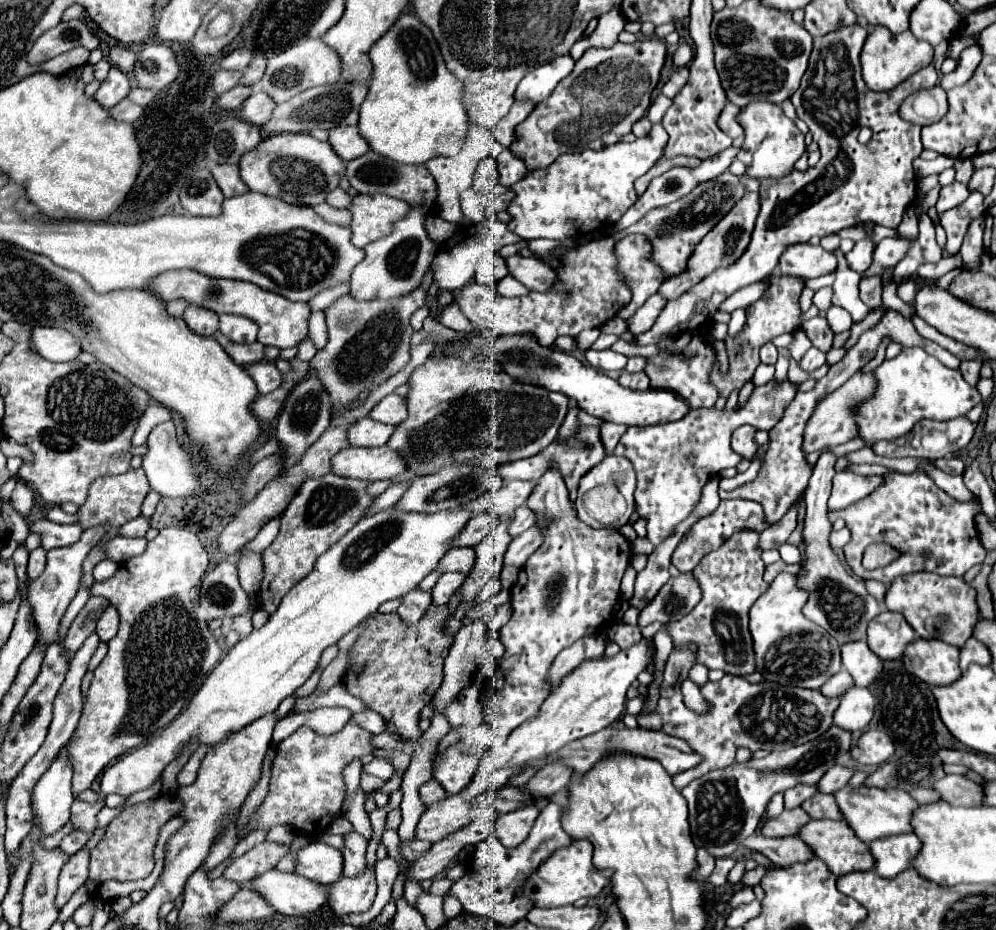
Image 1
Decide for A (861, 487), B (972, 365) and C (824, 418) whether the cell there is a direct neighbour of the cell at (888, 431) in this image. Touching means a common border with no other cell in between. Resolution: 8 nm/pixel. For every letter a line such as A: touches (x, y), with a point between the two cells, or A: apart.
A: apart
B: touches (966, 380)
C: touches (861, 400)

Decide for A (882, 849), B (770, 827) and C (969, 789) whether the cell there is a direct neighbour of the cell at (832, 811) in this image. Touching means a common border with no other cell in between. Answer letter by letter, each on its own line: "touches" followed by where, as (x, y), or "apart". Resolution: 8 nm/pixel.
A: apart
B: touches (806, 812)
C: apart

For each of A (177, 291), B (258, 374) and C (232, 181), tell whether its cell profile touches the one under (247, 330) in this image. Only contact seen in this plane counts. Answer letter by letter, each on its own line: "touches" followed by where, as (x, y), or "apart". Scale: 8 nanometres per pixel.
A: touches (246, 318)
B: apart
C: apart

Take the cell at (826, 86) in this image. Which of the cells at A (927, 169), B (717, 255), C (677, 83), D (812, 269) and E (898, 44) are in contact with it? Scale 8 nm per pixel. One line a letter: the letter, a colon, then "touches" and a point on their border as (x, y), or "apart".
A: touches (913, 167)
B: touches (735, 260)
C: apart
D: touches (785, 250)
E: touches (864, 80)

